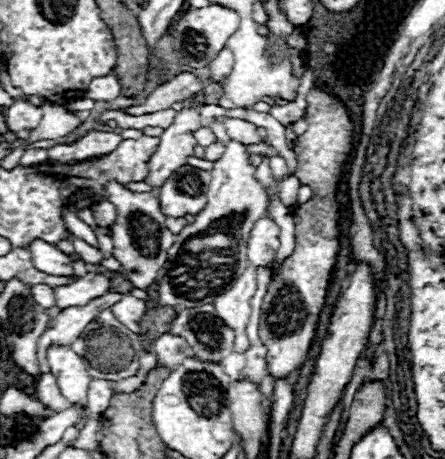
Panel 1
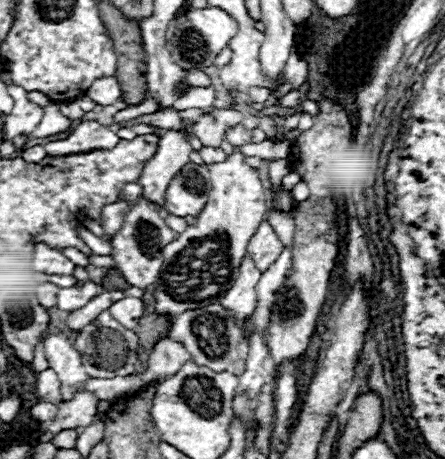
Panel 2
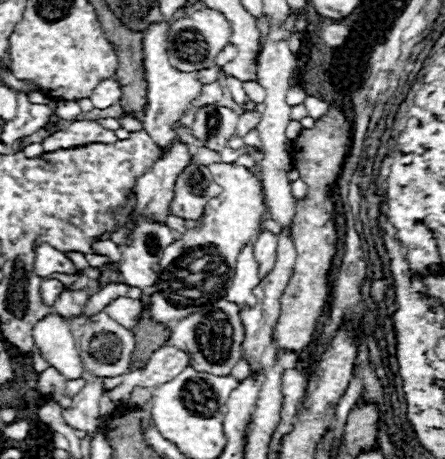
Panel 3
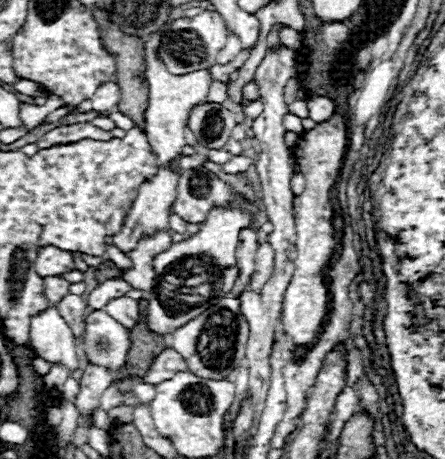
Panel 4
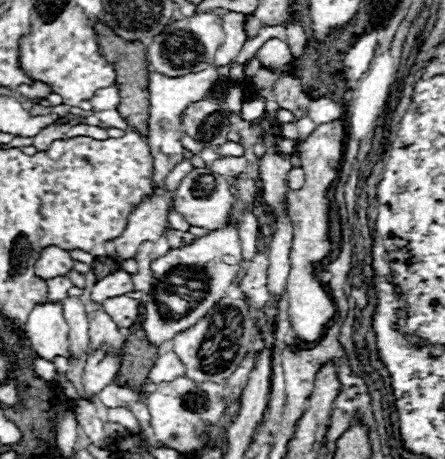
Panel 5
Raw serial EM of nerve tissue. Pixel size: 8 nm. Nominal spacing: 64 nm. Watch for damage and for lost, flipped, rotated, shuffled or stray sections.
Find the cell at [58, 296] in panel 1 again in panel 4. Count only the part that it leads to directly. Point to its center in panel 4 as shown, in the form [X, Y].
[73, 308]

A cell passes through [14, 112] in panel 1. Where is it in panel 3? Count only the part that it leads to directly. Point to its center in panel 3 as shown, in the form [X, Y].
[29, 118]

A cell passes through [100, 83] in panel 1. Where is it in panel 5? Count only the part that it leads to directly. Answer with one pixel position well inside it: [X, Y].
[108, 98]

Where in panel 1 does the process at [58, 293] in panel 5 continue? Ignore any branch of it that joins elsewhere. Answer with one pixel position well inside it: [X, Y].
[43, 294]

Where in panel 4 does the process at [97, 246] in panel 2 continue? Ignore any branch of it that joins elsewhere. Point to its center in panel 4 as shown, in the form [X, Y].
[119, 259]

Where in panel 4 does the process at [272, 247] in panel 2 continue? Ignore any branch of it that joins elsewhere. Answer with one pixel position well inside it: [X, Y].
[264, 257]

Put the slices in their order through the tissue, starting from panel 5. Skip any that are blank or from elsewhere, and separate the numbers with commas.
5, 4, 3, 2, 1

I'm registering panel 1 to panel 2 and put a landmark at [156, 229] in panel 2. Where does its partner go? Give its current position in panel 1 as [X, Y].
[156, 229]

